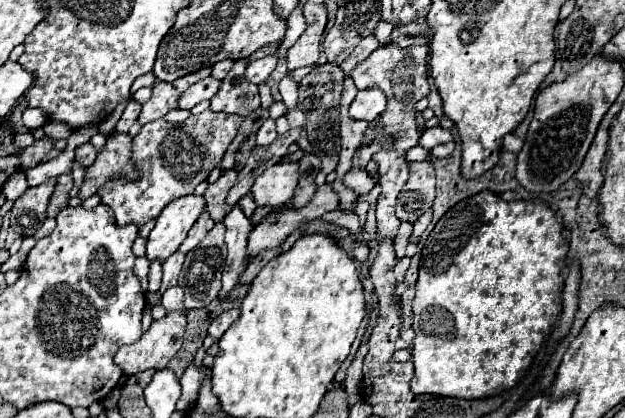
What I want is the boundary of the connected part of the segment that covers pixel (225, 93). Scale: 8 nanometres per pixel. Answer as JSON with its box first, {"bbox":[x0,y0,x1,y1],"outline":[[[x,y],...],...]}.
{"bbox":[211,59,259,117],"outline":[[[245,59],[235,61],[229,75],[223,79],[219,93],[211,99],[213,111],[235,113],[235,115],[247,117],[259,107],[259,91],[253,83],[245,79],[245,69],[247,69]]]}

